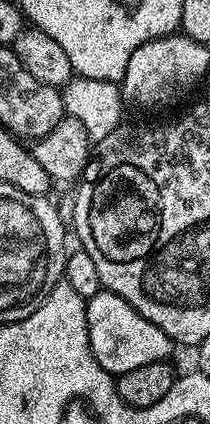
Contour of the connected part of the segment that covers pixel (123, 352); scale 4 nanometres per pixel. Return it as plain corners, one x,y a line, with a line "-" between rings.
102,289
95,296
91,296
85,303
87,308
87,336
91,344
91,352
95,360
108,374
114,376
130,372
145,364
164,362
175,350
175,344
151,320
139,316
123,296
115,296
115,292

